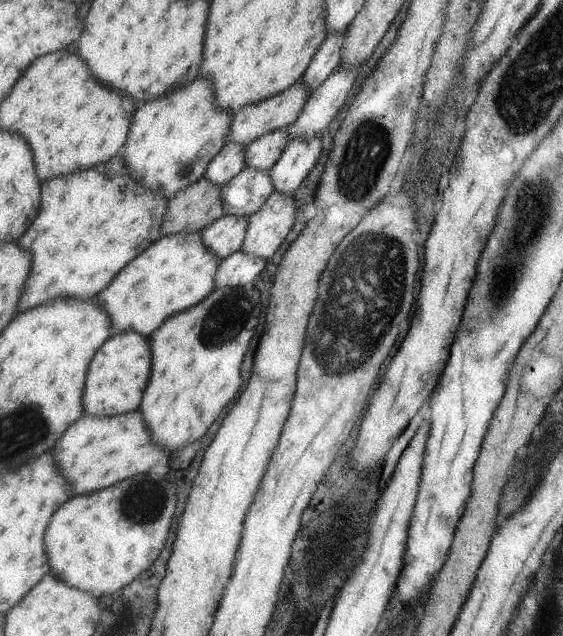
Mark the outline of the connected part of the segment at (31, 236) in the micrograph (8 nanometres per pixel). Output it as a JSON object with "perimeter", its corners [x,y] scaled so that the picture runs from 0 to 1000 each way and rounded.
{"perimeter":[[[211,244],[169,259],[169,266],[158,263],[73,288],[69,335],[34,376],[37,392],[59,401],[30,476],[34,489],[105,464],[165,470],[227,410],[286,371],[284,354],[298,321],[295,310],[258,299],[231,277]]]}

